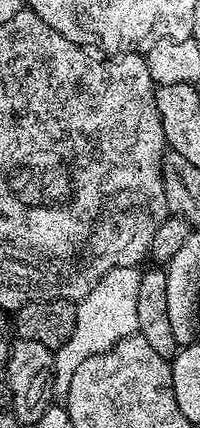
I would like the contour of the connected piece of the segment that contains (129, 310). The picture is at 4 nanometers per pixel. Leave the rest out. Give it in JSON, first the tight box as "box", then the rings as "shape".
{"box":[55,267,143,397],"shape":[[[118,267],[109,269],[93,285],[84,299],[78,300],[75,312],[77,325],[65,341],[55,351],[55,395],[65,397],[69,393],[69,381],[73,381],[73,373],[77,373],[77,365],[81,361],[89,361],[91,355],[105,353],[117,341],[136,334],[137,325],[137,288],[141,285],[143,271],[139,267]]]}

